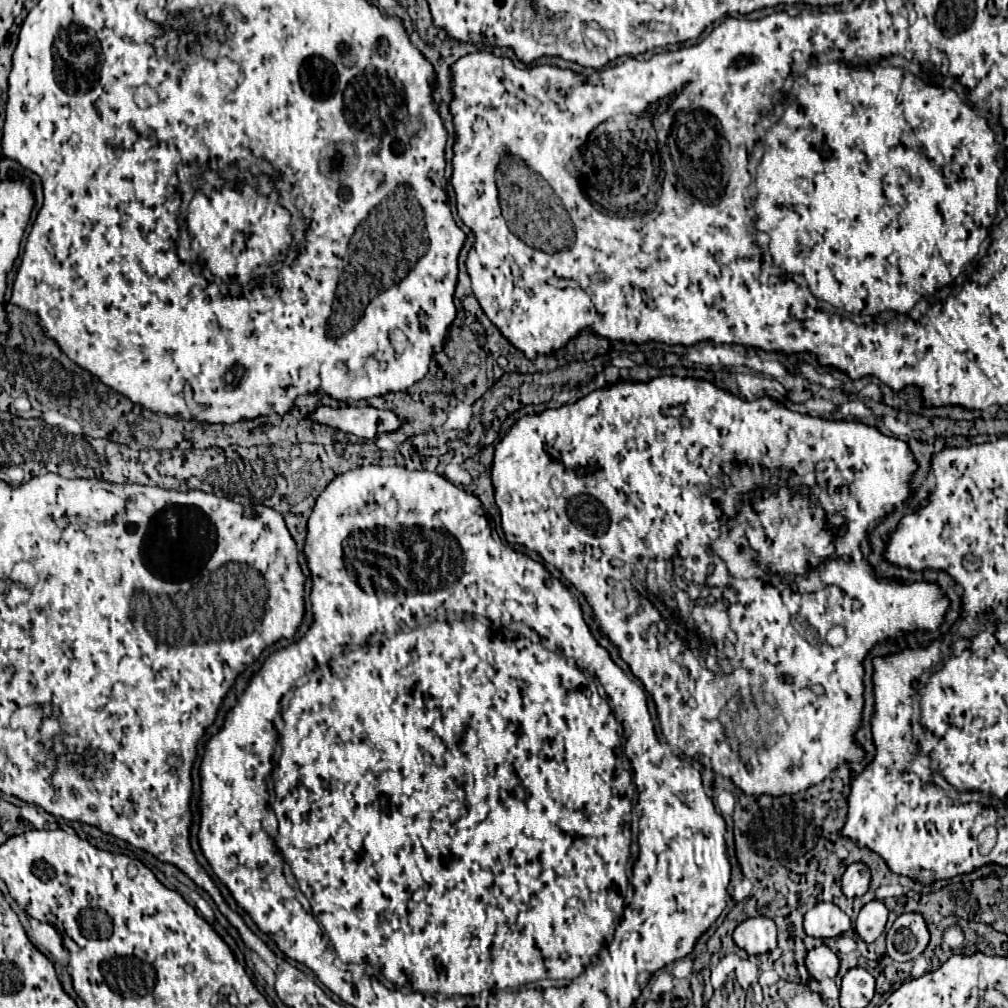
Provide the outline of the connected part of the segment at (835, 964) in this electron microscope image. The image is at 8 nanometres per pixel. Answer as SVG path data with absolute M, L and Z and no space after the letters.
M824 943L816 945L806 955L806 969L816 981L822 981L826 977L836 977L838 967L840 967L840 961L836 953L832 953Z

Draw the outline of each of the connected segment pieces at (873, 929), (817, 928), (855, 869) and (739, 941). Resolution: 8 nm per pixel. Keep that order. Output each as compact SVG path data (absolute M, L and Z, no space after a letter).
M874 899L874 901L866 903L860 909L858 919L856 919L856 931L858 931L858 935L860 935L862 941L872 943L884 931L886 921L888 921L888 909L886 909L886 905L882 901Z
M816 903L804 915L804 931L812 937L838 937L852 927L848 915L834 903Z
M852 863L842 875L842 891L846 897L860 897L868 891L870 883L870 869L864 863Z
M750 917L734 929L734 943L748 955L768 953L776 947L776 925L768 917Z

